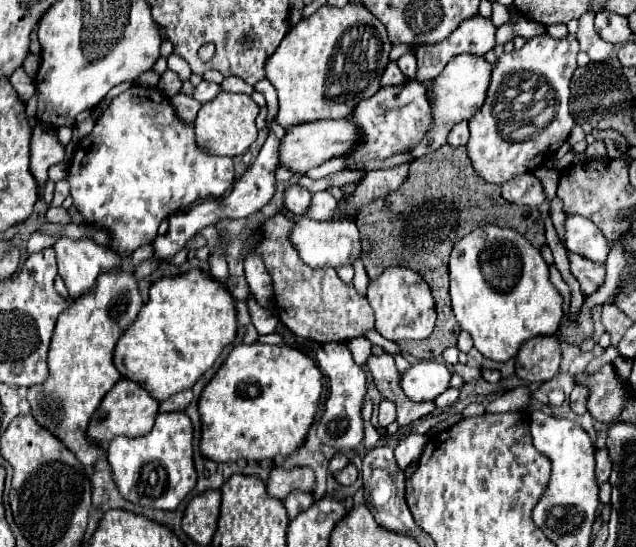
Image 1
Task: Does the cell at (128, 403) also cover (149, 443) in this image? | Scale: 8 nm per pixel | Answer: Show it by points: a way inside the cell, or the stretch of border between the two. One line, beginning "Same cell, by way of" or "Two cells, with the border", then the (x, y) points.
Two cells, with the border (104, 446), (107, 446), (110, 440), (118, 436), (139, 438), (144, 434), (148, 434), (154, 427), (154, 420), (159, 413)

